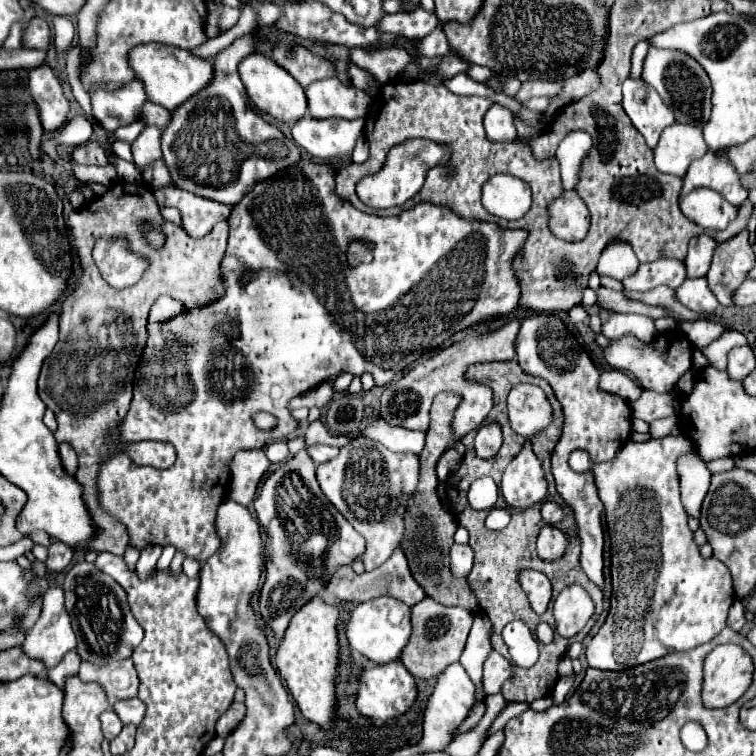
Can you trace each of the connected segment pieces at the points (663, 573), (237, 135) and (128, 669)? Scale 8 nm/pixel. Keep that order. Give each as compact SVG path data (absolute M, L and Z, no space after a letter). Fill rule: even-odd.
M666 436L662 439L651 439L647 443L635 443L635 441L627 441L621 451L617 451L615 459L611 459L609 463L592 463L586 451L575 450L570 454L569 465L576 472L592 471L595 475L595 485L599 489L599 499L605 505L605 525L607 525L607 533L609 533L609 543L611 543L611 609L609 615L605 619L605 623L599 627L597 635L589 641L587 645L587 663L589 667L597 667L597 669L607 669L607 671L621 671L621 669L629 669L635 665L643 665L649 661L655 661L663 655L675 653L675 651L689 651L695 649L697 645L709 643L711 639L715 639L721 629L725 627L725 619L727 619L727 611L733 603L733 579L729 575L729 569L725 567L725 563L721 563L715 557L701 557L699 555L699 547L691 537L691 529L687 527L687 513L681 505L679 499L679 473L677 473L677 459L683 451L693 453L695 447L688 436Z
M251 31L235 39L221 53L207 57L213 67L213 79L171 113L169 125L161 131L161 147L163 161L169 167L175 187L193 195L203 195L217 203L235 205L259 181L301 159L299 147L253 109L239 79L237 63L257 53L257 45L261 41L265 41L263 35ZM261 143L263 147L257 147Z
M131 659L111 663L105 667L95 667L95 665L83 663L79 669L79 679L101 683L101 687L105 687L109 707L113 707L113 703L117 703L121 699L137 697L139 679L137 679L137 673L135 673Z

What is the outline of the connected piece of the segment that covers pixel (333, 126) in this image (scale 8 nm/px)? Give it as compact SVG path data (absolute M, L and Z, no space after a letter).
M305 117L293 123L293 139L311 157L325 161L351 161L355 141L363 135L365 119L313 119Z

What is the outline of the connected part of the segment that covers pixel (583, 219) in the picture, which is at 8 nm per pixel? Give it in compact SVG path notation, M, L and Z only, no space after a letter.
M563 191L549 203L549 229L565 241L581 241L589 231L589 209L575 191Z

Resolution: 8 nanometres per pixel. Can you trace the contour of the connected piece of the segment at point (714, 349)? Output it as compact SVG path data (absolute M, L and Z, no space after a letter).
M727 331L719 339L715 339L711 345L707 345L703 349L703 353L709 359L711 367L717 367L719 371L725 371L727 369L727 353L733 347L739 347L739 345L747 345L745 335L741 335L739 331Z

